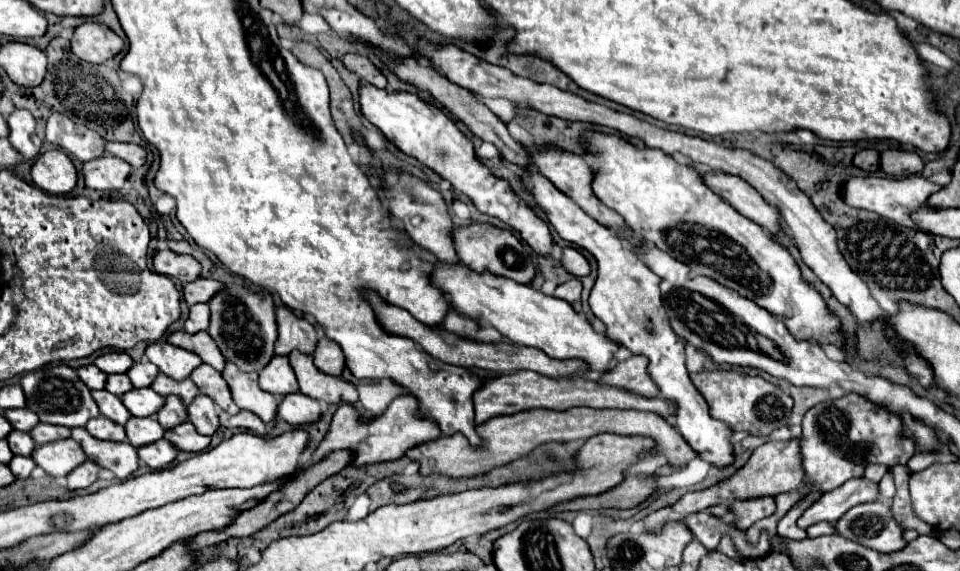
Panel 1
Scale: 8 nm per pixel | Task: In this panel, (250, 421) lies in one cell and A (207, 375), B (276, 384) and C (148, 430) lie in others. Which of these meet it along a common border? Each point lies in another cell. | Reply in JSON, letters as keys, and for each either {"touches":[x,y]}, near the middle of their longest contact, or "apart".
{"A":{"touches":[228,412]},"B":"apart","C":"apart"}

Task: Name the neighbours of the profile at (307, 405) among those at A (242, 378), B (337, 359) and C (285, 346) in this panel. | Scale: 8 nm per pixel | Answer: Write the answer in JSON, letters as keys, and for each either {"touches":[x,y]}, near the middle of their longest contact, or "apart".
{"A":{"touches":[277,405]},"B":"apart","C":"apart"}

